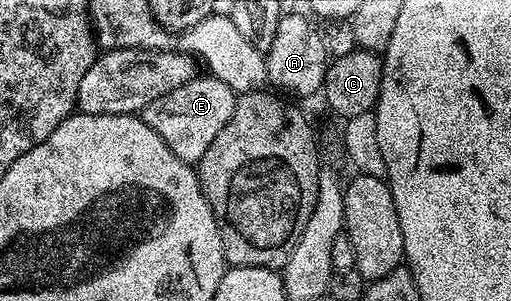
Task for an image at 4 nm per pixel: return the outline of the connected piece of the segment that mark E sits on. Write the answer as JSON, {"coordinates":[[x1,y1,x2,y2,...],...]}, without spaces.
{"coordinates":[[196,76,192,82,181,84,181,88,173,88,173,92,165,92,165,96,157,96,157,100,153,100,142,110,141,117,157,136,161,136,161,140,182,162,195,164,205,156,209,144,217,140,217,132,221,132,221,128,225,128,225,124,233,116,236,97,236,91,231,90,229,84,210,76]]}

